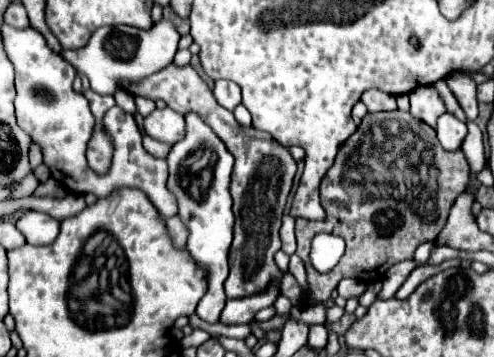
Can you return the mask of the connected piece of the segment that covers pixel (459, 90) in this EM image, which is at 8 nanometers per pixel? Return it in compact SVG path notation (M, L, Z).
M453 74L453 76L449 76L447 84L453 90L453 94L457 96L457 100L459 100L461 108L465 110L467 118L475 120L477 118L477 98L475 98L477 84L469 76L465 76L465 74Z

